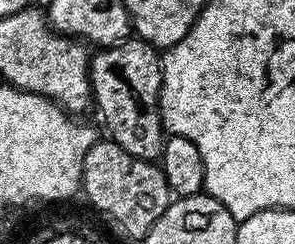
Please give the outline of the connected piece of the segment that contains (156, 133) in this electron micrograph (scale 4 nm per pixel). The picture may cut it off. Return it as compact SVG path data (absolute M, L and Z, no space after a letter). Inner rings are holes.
M127 39L120 45L99 48L90 58L90 91L93 104L106 120L109 140L136 159L157 162L162 156L164 130L158 100L162 90L162 58L146 41Z

